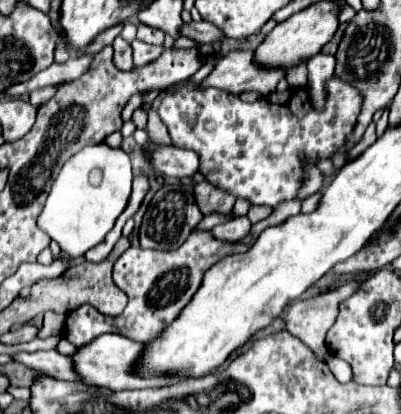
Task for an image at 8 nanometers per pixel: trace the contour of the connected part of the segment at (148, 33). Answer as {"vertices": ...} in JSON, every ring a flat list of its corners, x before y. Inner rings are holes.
{"vertices":[[136,23,136,25,138,25,138,39,140,41,152,43,152,45,164,43,164,31,162,29,156,29,156,27,150,27,150,25,144,25,144,23]]}

